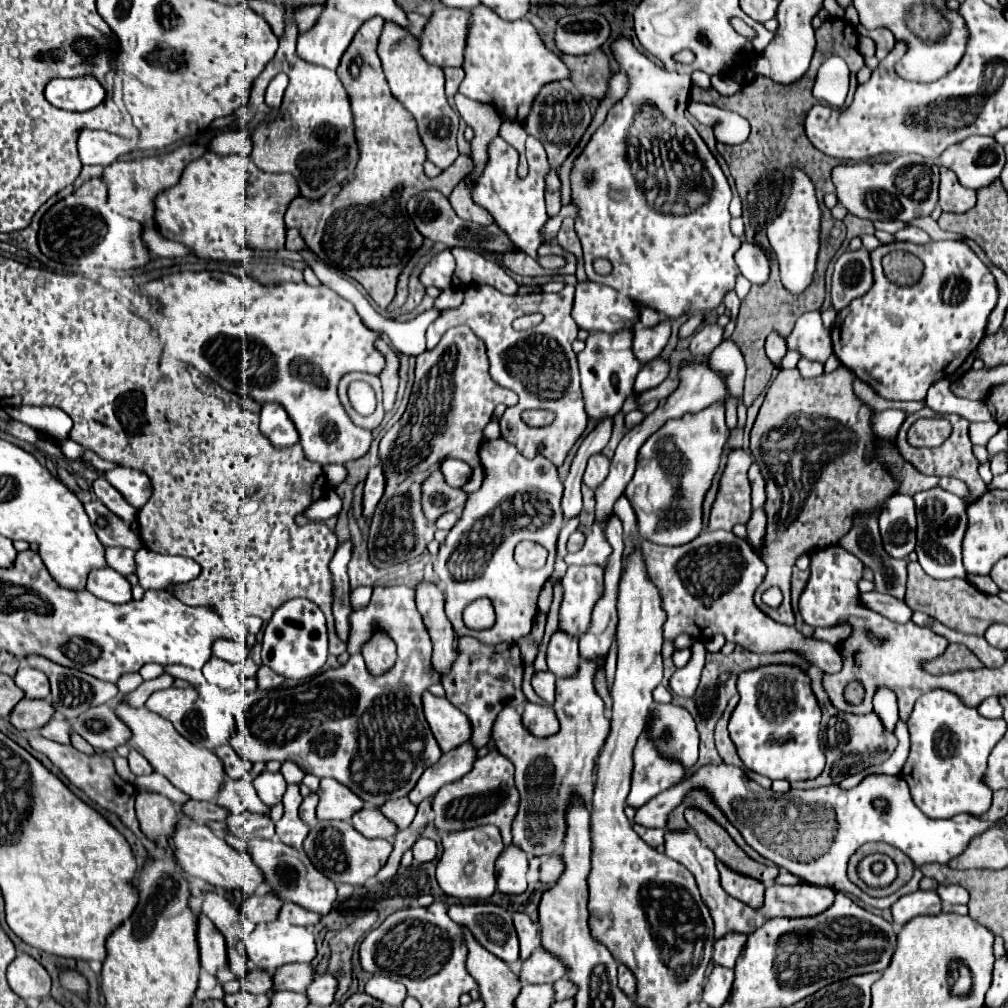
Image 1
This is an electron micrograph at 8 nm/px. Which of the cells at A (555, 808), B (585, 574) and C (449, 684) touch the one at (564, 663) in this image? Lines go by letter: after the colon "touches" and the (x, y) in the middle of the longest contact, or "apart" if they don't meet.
A: touches (570, 673)
B: touches (567, 631)
C: apart

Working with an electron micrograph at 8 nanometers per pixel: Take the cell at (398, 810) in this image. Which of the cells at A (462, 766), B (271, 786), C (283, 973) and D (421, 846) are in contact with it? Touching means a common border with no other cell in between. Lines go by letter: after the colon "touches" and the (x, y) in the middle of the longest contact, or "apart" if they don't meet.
A: touches (411, 801)
B: apart
C: apart
D: apart

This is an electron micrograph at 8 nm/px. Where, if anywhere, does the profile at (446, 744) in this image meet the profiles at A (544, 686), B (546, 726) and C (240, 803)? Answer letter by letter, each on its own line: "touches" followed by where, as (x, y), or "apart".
A: apart
B: apart
C: apart

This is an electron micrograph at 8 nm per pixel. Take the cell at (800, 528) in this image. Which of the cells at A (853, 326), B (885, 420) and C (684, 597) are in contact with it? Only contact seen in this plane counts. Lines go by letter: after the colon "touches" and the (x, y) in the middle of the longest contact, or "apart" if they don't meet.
A: touches (849, 370)
B: touches (870, 426)
C: touches (755, 591)

